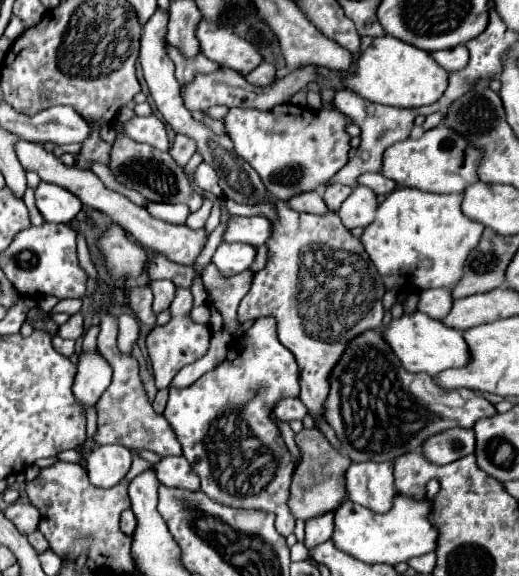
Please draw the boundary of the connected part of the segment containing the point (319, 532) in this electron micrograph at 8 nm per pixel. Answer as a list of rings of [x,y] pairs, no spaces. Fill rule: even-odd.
[[[326,513],[306,521],[306,539],[304,539],[306,547],[314,549],[316,545],[328,541],[332,537],[332,529],[334,529],[334,513]]]

